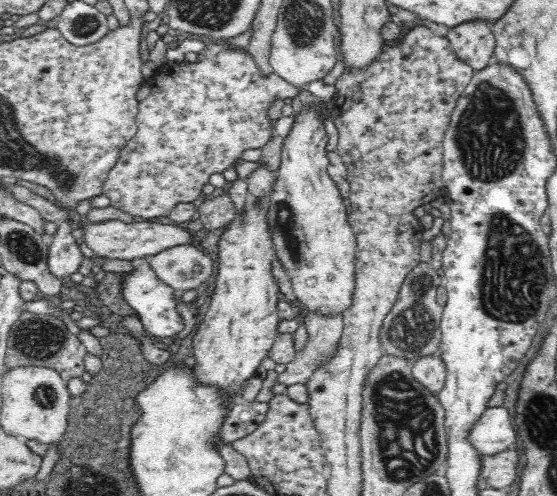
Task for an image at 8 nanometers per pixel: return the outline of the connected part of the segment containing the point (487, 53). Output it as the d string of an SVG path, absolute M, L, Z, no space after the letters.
M484 19L461 22L448 29L452 50L474 71L484 70L492 62L495 36Z

